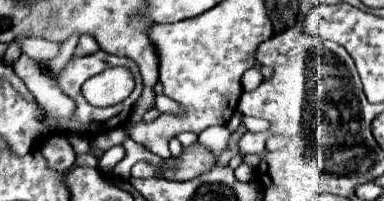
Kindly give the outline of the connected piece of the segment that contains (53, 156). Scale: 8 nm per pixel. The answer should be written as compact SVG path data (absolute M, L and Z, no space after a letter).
M50 135L44 145L42 145L42 155L46 157L48 165L52 169L58 169L58 171L66 171L74 165L76 161L76 155L72 151L72 145L68 143L68 139L64 135Z

